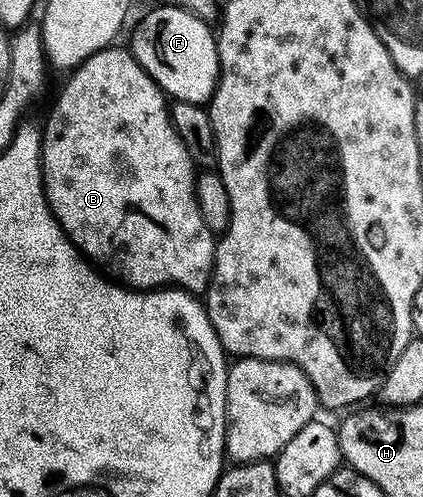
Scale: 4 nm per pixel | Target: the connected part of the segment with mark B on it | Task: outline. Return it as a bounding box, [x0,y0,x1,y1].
[42,46,215,294]

